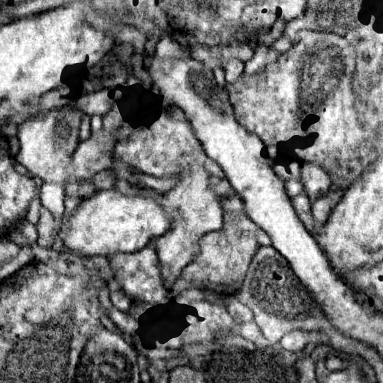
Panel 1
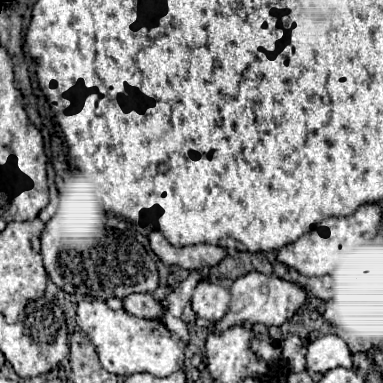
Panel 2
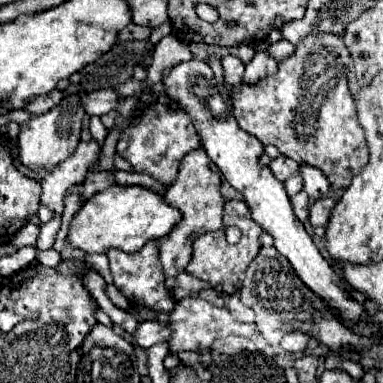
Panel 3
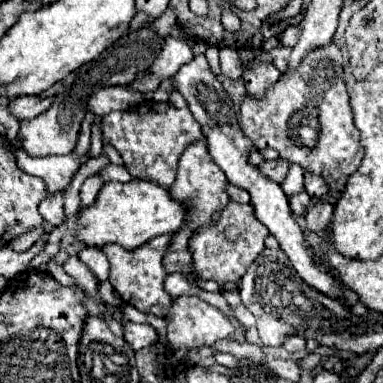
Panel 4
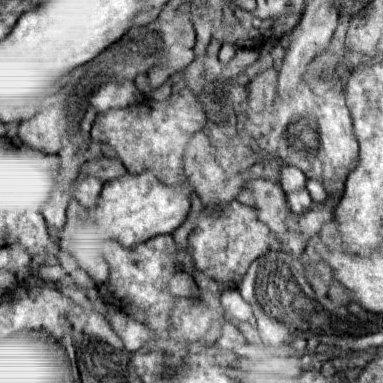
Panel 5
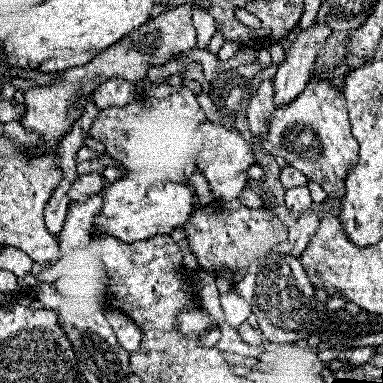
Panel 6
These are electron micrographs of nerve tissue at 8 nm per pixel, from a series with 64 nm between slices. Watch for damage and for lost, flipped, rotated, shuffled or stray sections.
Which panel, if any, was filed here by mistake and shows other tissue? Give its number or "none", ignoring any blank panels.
2

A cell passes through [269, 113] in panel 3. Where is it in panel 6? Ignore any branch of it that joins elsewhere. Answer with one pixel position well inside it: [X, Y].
[313, 135]

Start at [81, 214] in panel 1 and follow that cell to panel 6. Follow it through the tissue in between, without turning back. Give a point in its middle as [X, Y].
[136, 207]

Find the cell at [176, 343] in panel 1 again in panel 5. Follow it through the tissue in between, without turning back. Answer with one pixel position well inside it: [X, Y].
[132, 330]

